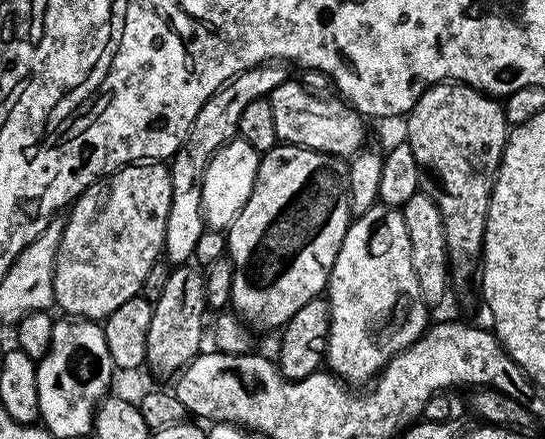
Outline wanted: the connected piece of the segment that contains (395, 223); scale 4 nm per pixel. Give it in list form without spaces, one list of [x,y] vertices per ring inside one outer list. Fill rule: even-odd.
[[[378,205],[350,222],[329,274],[327,298],[327,367],[346,384],[368,384],[399,352],[425,334],[431,311],[419,293],[419,277],[411,265],[411,237],[407,237],[400,209]]]

